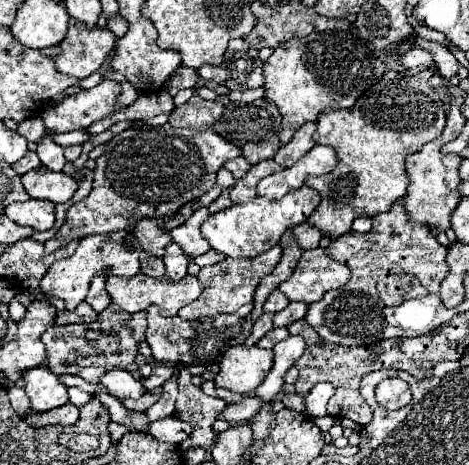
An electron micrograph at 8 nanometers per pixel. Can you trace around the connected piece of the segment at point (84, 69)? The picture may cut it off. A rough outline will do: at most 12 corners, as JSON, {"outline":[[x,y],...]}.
{"outline":[[70,19],[60,73],[86,79],[114,49],[108,29]]}

